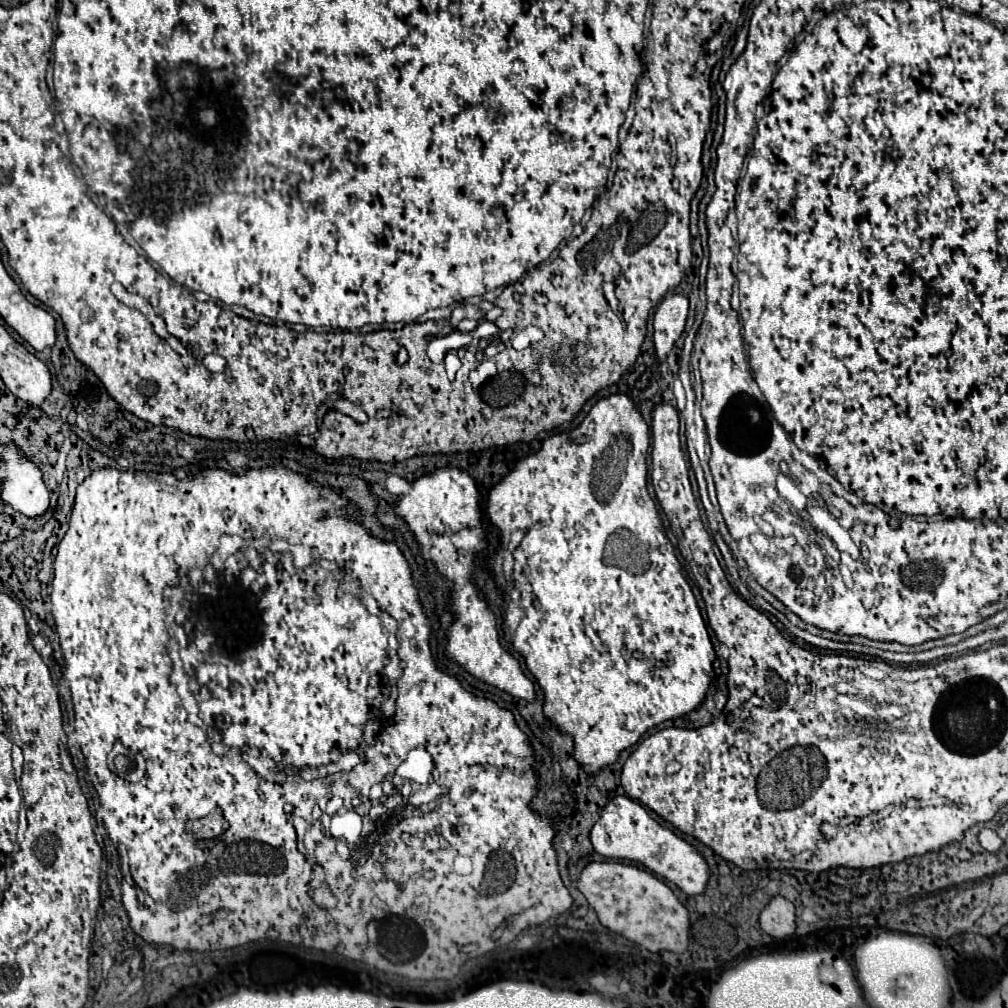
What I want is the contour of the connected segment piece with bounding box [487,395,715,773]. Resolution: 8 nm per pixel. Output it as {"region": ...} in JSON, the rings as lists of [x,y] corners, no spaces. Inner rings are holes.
{"region":[[[611,395],[607,399],[601,399],[593,405],[585,421],[573,429],[569,435],[553,435],[543,441],[543,447],[539,453],[529,455],[517,463],[517,467],[489,491],[487,497],[487,515],[491,523],[499,529],[500,543],[508,542],[511,533],[518,530],[529,530],[523,537],[523,547],[515,553],[515,587],[521,593],[521,605],[525,607],[525,619],[519,623],[515,635],[513,635],[513,647],[525,657],[525,663],[529,671],[535,675],[539,687],[545,693],[545,715],[559,725],[561,731],[575,735],[575,759],[583,765],[587,773],[597,773],[601,767],[614,763],[619,754],[635,745],[639,737],[669,719],[681,717],[695,707],[701,705],[701,701],[707,695],[709,683],[713,679],[713,661],[715,651],[705,627],[705,621],[701,617],[701,611],[697,607],[692,587],[687,582],[683,569],[671,541],[663,533],[663,523],[657,513],[657,507],[653,499],[647,493],[647,449],[649,449],[649,427],[643,421],[643,417],[633,409],[631,401],[621,401],[621,395]],[[619,531],[629,533],[631,537],[611,537]]]}

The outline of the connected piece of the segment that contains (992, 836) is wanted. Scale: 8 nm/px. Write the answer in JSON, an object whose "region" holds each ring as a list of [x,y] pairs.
{"region":[[[981,829],[981,833],[979,833],[979,843],[981,843],[981,847],[985,847],[987,851],[991,851],[991,853],[995,853],[995,851],[999,851],[1001,849],[1001,845],[1003,845],[1003,841],[997,837],[997,833],[993,831],[993,829]]]}

